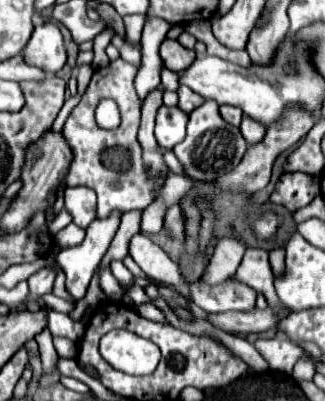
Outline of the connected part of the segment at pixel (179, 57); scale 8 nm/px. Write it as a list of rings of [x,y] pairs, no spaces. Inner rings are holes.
[[[164,40],[160,46],[160,56],[162,56],[162,64],[168,70],[182,72],[194,62],[196,52],[184,48],[182,44],[178,44],[178,40]]]

